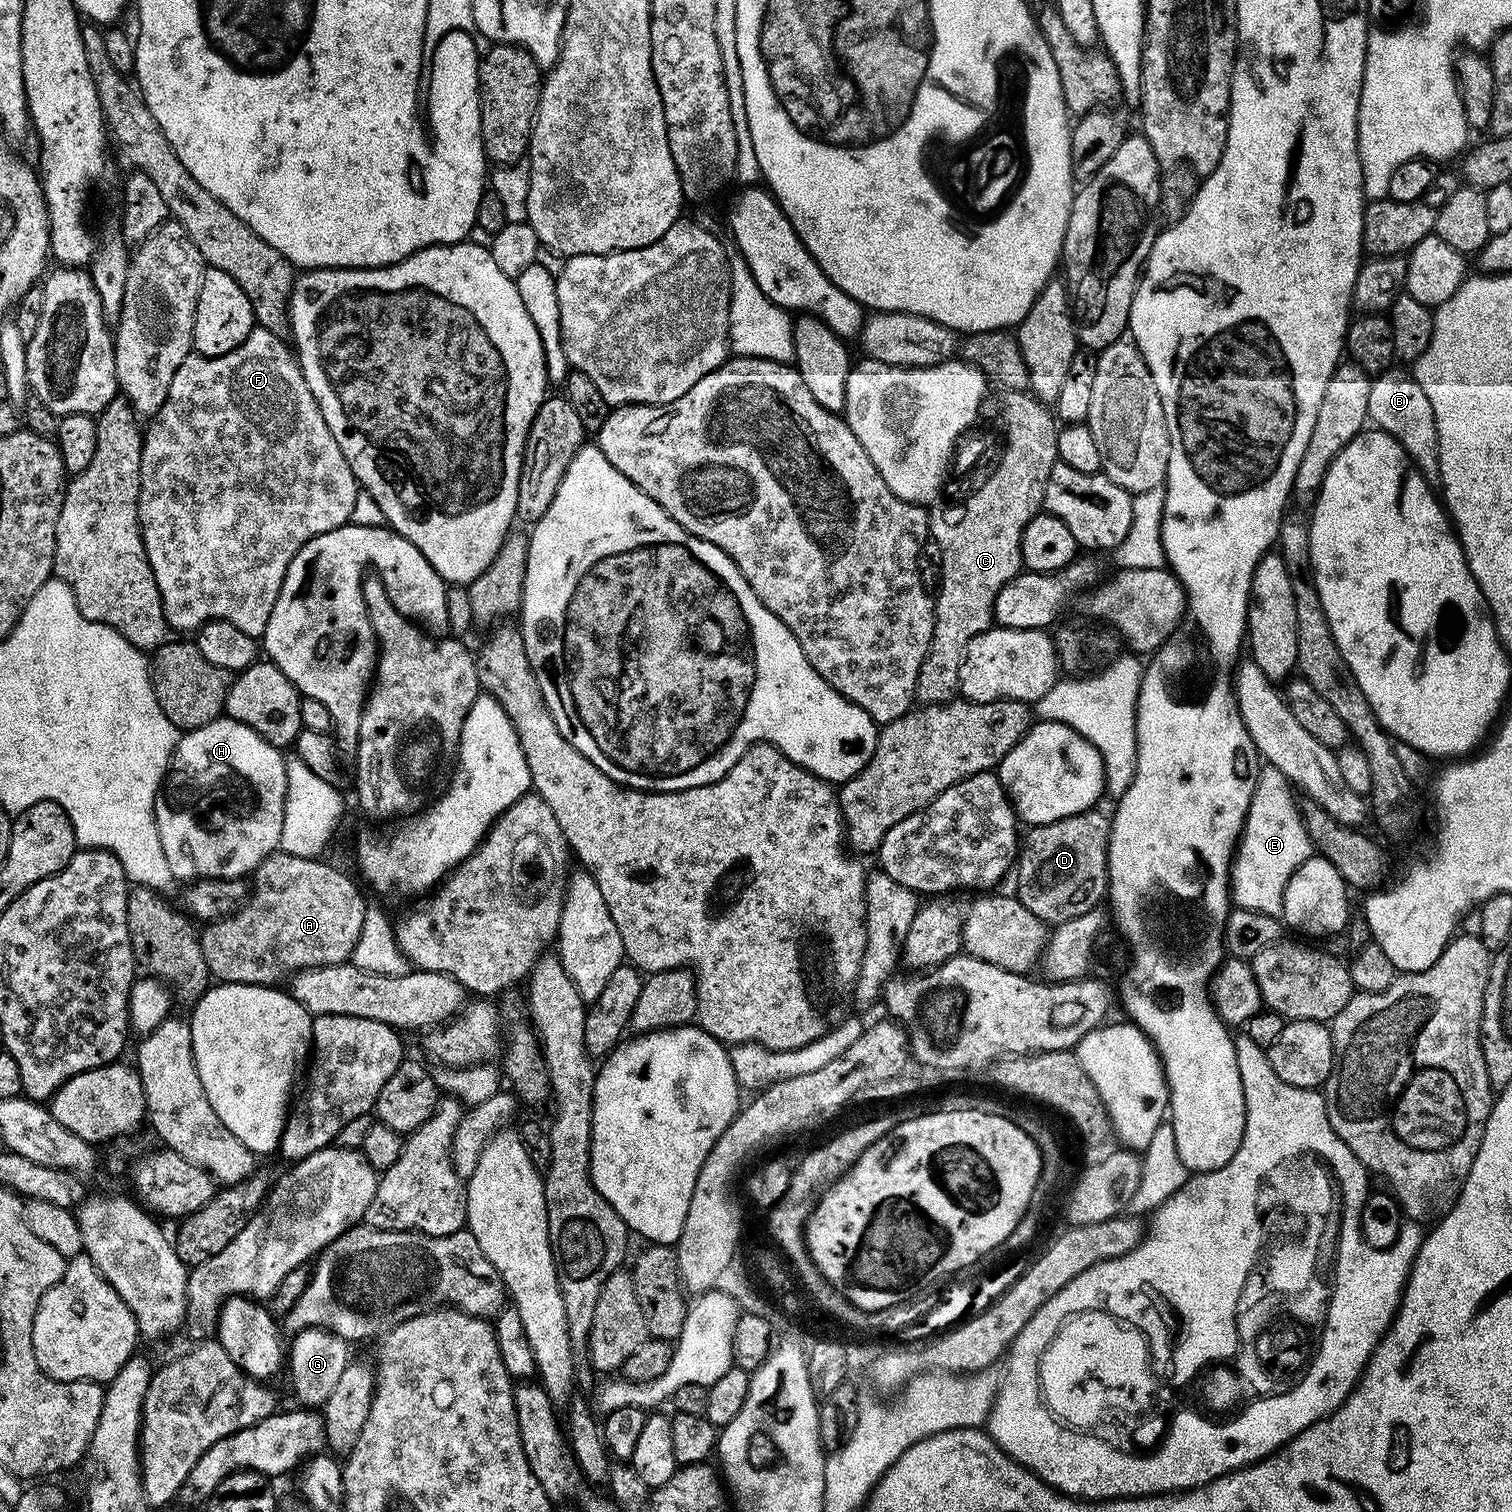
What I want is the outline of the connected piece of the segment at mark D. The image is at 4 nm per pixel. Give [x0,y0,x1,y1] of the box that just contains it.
[1014,810,1111,926]

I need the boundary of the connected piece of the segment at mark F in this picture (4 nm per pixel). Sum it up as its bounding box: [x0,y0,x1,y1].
[138,326,358,638]

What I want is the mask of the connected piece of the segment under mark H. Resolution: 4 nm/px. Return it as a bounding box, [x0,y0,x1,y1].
[156,718,286,882]

